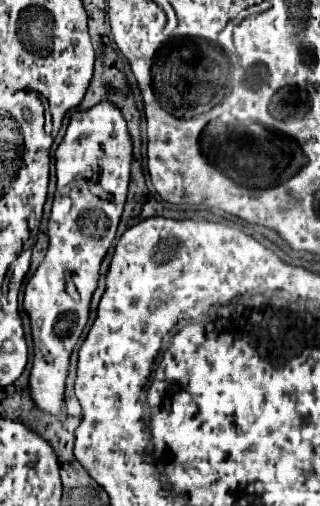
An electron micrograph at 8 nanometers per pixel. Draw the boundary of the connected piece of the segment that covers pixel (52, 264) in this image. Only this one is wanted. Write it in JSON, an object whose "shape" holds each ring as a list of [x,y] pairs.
{"shape":[[[100,102],[86,112],[74,112],[64,140],[56,150],[56,196],[52,214],[48,220],[50,246],[34,276],[24,288],[24,310],[30,316],[32,340],[34,340],[34,366],[30,372],[30,388],[34,404],[50,414],[58,414],[64,408],[64,390],[68,376],[70,354],[88,322],[90,300],[98,288],[102,260],[116,238],[116,228],[124,210],[128,182],[130,182],[132,142],[122,112],[110,102]]]}

